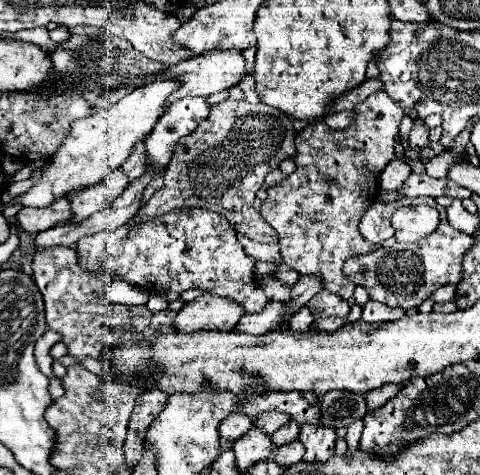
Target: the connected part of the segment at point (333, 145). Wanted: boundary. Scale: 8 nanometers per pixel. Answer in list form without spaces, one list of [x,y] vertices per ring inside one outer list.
[[[383,90],[373,92],[367,100],[357,104],[353,110],[353,122],[343,130],[331,130],[329,126],[321,122],[307,124],[301,132],[295,136],[295,164],[297,170],[289,174],[281,184],[267,190],[267,198],[261,204],[261,218],[271,224],[279,234],[279,246],[283,262],[299,272],[301,276],[319,276],[325,290],[341,296],[343,300],[349,300],[353,296],[353,282],[349,282],[341,266],[349,256],[367,254],[375,248],[375,244],[367,242],[359,232],[359,220],[363,212],[377,200],[379,196],[379,184],[377,176],[383,172],[383,168],[393,160],[395,156],[395,142],[399,136],[399,122],[403,118],[403,108],[395,104]]]

